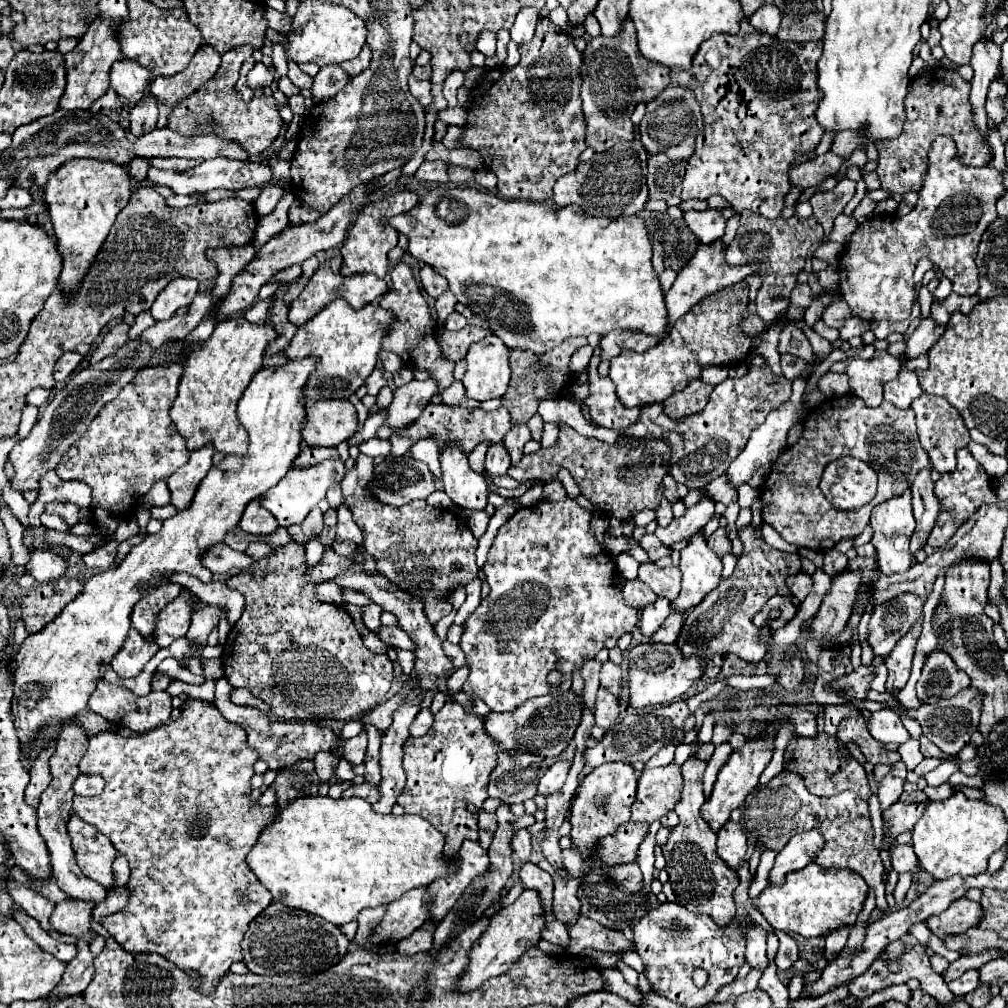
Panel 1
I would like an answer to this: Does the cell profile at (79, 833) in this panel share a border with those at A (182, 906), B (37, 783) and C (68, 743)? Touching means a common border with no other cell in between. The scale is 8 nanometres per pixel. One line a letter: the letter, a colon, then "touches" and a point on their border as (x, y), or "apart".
A: touches (99, 831)
B: apart
C: touches (76, 860)

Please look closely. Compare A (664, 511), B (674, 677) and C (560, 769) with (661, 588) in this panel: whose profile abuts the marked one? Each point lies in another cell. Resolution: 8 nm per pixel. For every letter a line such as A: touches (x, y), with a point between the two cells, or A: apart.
A: apart
B: apart
C: apart

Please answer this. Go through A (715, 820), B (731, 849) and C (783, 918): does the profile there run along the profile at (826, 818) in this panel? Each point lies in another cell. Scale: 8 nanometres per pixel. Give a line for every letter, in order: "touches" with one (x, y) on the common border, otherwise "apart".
A: touches (748, 794)
B: touches (743, 830)
C: touches (848, 869)

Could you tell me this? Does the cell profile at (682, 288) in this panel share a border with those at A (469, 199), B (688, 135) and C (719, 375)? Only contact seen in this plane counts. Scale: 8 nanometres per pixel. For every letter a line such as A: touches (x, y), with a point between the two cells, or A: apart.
A: touches (666, 310)
B: apart
C: apart

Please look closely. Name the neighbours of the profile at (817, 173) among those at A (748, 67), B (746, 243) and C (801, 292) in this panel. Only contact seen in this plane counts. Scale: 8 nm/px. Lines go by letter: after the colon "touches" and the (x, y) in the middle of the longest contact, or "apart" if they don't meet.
A: touches (788, 176)
B: apart
C: apart

